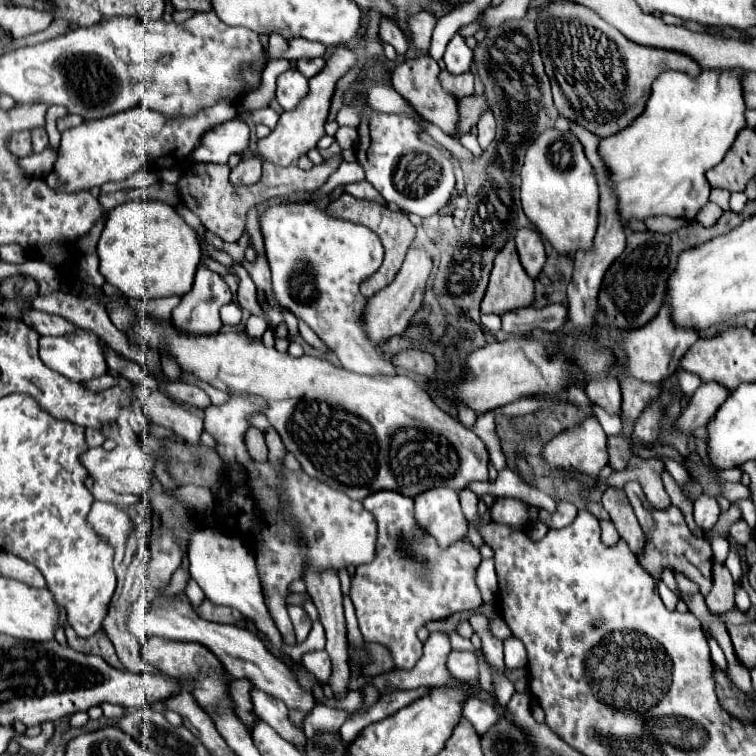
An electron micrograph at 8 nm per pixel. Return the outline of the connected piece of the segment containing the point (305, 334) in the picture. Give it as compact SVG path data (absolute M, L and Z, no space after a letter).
M299 320L298 321L299 326L299 332L301 337L311 346L316 348L317 350L322 351L323 353L326 353L329 351L329 348L325 345L319 337L316 336L313 330L304 322Z

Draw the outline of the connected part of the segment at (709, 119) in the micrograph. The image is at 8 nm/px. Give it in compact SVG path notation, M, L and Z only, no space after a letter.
M737 67L737 69L725 69L725 71L721 71L721 69L705 69L705 71L701 71L697 77L691 77L691 75L683 73L683 71L665 71L665 73L661 73L661 75L655 79L651 99L649 99L649 103L647 103L643 115L639 115L635 127L627 127L627 129L619 131L619 135L613 135L613 137L607 137L607 139L601 141L599 153L603 155L605 163L611 167L611 187L615 187L615 193L619 195L619 213L623 215L623 223L625 223L625 225L627 225L627 221L629 221L631 217L645 219L645 217L651 217L651 215L669 215L669 217L681 217L681 219L695 219L695 215L707 205L711 187L709 187L709 183L707 183L707 179L705 179L705 173L707 173L711 167L715 167L715 165L719 165L719 163L723 161L723 157L725 157L727 151L731 149L731 145L733 145L737 133L747 127L745 115L743 115L745 109L747 109L747 107L745 107L745 99L743 99L743 85L741 85L743 73L745 73L745 69L739 69L739 67Z

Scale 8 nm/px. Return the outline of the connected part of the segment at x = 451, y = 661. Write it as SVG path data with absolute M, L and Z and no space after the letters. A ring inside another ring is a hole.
M451 651L447 657L449 673L467 683L477 683L477 657L467 651Z

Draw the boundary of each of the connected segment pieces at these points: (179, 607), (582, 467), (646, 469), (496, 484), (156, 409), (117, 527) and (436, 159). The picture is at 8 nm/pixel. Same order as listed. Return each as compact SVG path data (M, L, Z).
M187 599L165 601L161 605L153 605L143 615L131 615L127 621L127 631L139 639L149 637L149 635L157 635L157 637L165 637L165 639L173 639L173 641L201 643L209 651L215 653L215 657L221 661L221 665L225 667L225 671L231 677L251 679L255 683L255 687L281 699L287 705L287 709L301 711L307 717L311 713L311 709L317 705L313 695L307 693L299 685L299 681L295 679L291 669L283 661L279 661L277 657L273 657L253 631L249 631L247 627L237 627L237 625L229 625L229 623L215 623L215 621L201 619Z
M587 417L553 437L545 445L545 459L549 465L599 475L609 461L609 453L607 435L597 417Z
M633 457L629 459L627 469L623 471L615 471L609 479L607 485L609 487L617 487L623 489L625 483L629 481L639 481L647 501L655 507L655 509L666 509L671 505L671 501L664 489L661 474L665 471L665 463L661 459L643 459L643 457Z
M505 465L497 473L497 479L493 482L472 482L467 485L477 496L485 494L495 495L495 497L519 497L531 506L544 508L550 513L556 510L557 503L542 491L529 486L517 477L517 473L511 469L511 465Z
M133 385L133 393L139 399L139 403L145 405L153 423L173 429L177 435L185 437L185 441L189 445L197 445L197 441L201 439L201 433L203 433L203 419L181 409L179 405L173 405L159 391L149 391L141 385Z
M95 501L89 513L89 523L113 547L125 547L125 539L133 531L133 521L127 511L113 501Z
M367 107L357 131L357 161L363 165L367 181L383 195L385 201L393 201L419 217L435 215L449 201L449 195L455 189L453 167L437 147L419 139L417 131L423 131L421 125L405 115L385 115Z

